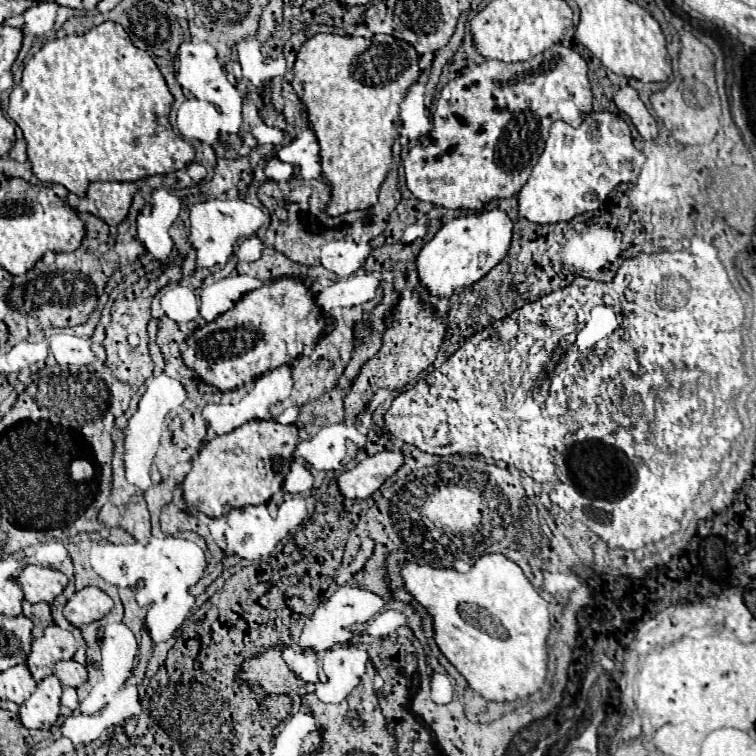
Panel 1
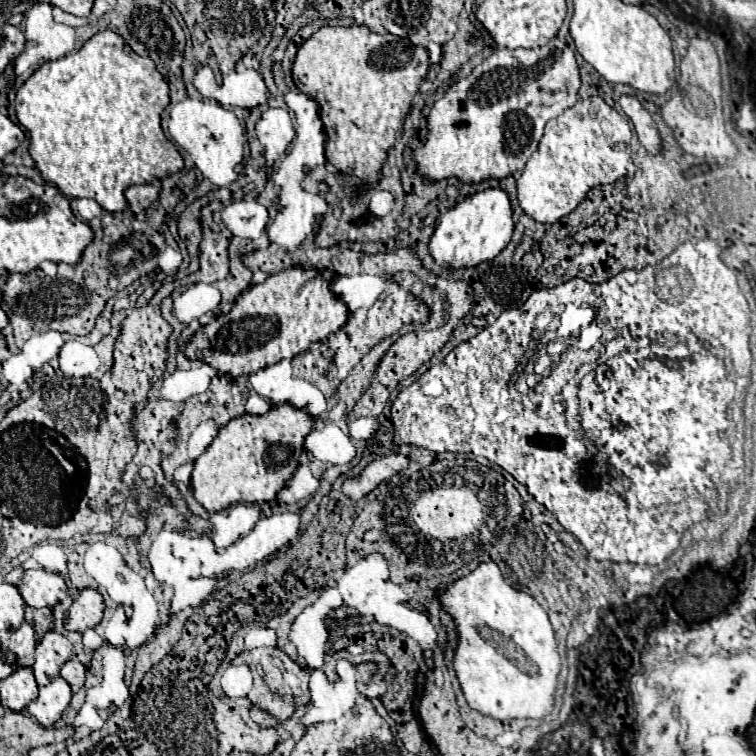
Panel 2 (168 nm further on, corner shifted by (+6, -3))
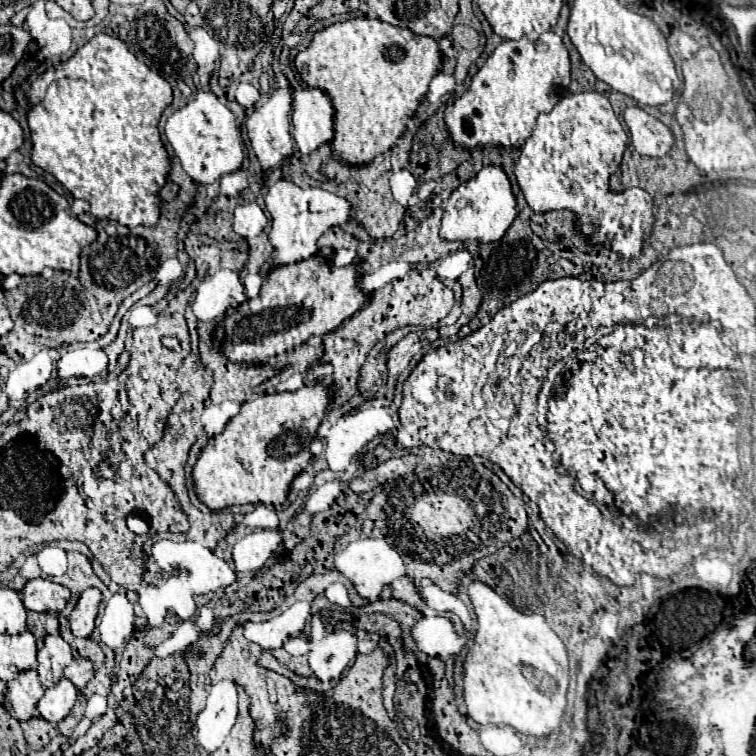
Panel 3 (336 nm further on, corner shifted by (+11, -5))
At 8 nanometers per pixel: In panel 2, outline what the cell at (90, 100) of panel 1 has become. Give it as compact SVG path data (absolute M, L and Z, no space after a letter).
M106 29L98 31L76 53L40 65L16 91L14 109L20 125L30 135L28 151L40 177L56 185L70 199L94 199L106 211L114 213L128 207L122 193L128 185L154 183L184 167L176 145L160 127L160 113L168 103L168 83L154 67L154 61L134 53L118 33Z

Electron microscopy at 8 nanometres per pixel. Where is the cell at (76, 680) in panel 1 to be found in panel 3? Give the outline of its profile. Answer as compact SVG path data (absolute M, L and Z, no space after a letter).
M75 659L73 665L65 669L65 677L73 681L73 685L77 685L79 689L85 689L85 685L93 679L93 675L95 675L95 669L89 659Z

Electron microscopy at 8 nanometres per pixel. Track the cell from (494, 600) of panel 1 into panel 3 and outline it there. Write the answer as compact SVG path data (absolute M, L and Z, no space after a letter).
M481 581L469 585L469 597L473 601L479 619L475 645L467 655L463 671L465 681L463 689L469 717L481 725L503 723L531 737L549 737L551 733L559 731L567 707L567 687L569 687L569 659L565 643L547 625L543 615L519 613L505 599L501 599L489 585Z

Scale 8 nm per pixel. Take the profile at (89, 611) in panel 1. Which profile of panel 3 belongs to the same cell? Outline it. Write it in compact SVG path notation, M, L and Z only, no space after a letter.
M87 589L85 593L81 593L81 599L69 617L71 631L75 637L91 637L95 629L95 617L97 617L101 599L103 597L99 589Z

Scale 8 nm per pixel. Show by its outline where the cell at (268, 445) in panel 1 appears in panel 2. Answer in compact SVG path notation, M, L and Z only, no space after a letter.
M280 405L266 415L240 415L224 425L210 447L194 461L190 487L196 501L208 511L222 511L234 503L274 501L276 493L298 467L304 437L312 429L312 417L302 409Z

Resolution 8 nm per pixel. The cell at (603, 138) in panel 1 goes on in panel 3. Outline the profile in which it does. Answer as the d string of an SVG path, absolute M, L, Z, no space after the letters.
M597 91L565 95L549 113L541 113L531 137L521 147L519 161L515 165L515 175L519 187L535 213L545 213L551 209L569 209L575 215L575 223L589 245L603 245L609 251L621 255L623 259L635 259L645 239L651 235L655 223L653 197L643 189L627 189L621 193L613 193L609 189L609 175L617 171L621 165L621 157L625 151L627 133L619 123L617 115L607 97Z

